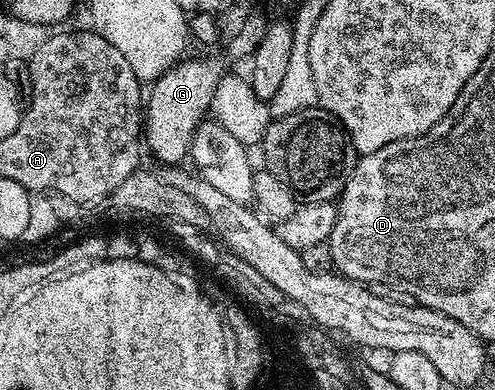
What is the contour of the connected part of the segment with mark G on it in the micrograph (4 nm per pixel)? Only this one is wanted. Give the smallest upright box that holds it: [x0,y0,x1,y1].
[144,58,225,164]

